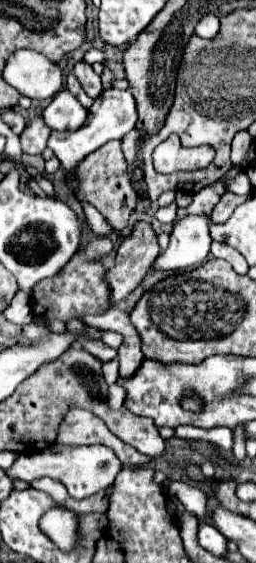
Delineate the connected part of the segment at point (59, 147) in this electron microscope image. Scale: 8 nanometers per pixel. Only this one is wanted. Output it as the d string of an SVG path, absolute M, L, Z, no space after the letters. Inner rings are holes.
M104 90L89 108L87 122L77 132L51 132L49 148L59 158L63 170L73 172L75 166L87 154L91 154L93 150L97 150L99 146L103 146L105 142L113 138L123 138L129 130L133 130L135 122L137 122L137 110L135 110L135 100L133 100L131 90Z

